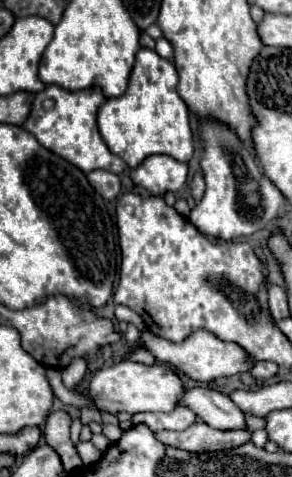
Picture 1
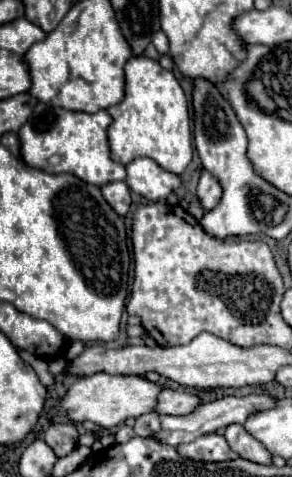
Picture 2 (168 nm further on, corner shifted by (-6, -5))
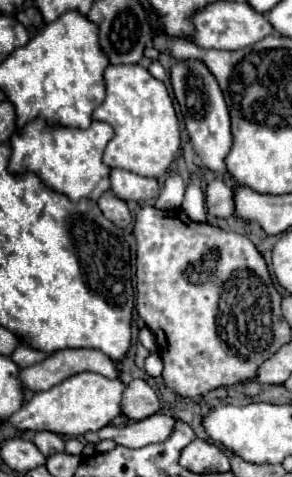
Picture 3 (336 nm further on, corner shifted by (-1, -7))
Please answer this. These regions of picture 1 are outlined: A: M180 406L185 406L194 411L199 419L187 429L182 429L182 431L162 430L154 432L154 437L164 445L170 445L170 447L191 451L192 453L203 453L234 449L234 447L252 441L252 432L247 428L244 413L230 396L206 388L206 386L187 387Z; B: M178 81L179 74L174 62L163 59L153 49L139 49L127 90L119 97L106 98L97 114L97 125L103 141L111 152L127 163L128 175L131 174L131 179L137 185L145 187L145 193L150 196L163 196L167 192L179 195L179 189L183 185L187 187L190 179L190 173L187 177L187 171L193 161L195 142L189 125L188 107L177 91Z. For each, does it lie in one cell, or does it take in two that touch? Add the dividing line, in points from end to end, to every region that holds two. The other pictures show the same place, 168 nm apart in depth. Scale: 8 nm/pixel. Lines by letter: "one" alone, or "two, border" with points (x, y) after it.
A: two, border (199, 419), (202, 419), (214, 428), (246, 427)
B: two, border (189, 163), (178, 160), (168, 154), (156, 153), (147, 156), (136, 167), (129, 170)

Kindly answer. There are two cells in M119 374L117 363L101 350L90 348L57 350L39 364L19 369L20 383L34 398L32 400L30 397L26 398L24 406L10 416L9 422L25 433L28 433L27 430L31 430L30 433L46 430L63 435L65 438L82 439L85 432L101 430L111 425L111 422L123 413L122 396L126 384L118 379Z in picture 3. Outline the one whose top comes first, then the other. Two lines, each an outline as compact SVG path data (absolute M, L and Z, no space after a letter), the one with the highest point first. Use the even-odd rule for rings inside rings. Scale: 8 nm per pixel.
M76 348L57 350L39 364L19 369L19 381L28 392L40 392L81 372L94 372L110 379L120 374L117 363L101 350Z
M81 372L63 380L61 384L50 390L32 392L26 398L24 406L10 416L9 422L20 431L28 433L41 432L43 430L55 432L65 438L83 437L85 432L96 432L123 413L122 396L126 390L126 384L118 378L105 378L102 374L94 372Z

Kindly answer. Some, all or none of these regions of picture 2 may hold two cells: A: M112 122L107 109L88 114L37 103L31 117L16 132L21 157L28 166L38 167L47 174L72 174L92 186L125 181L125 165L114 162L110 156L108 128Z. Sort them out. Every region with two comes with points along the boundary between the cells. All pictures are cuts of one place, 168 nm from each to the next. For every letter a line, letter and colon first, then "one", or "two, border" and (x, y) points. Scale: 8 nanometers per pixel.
A: one

